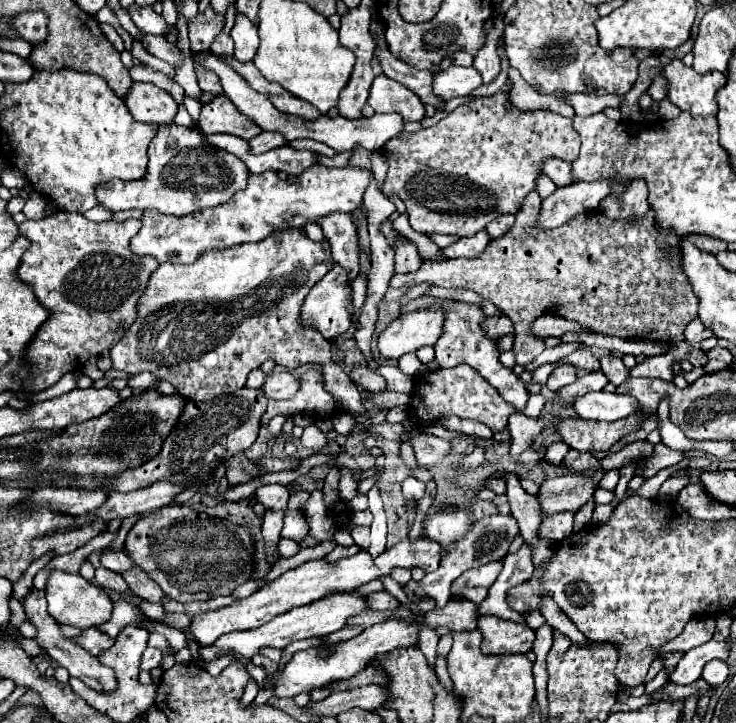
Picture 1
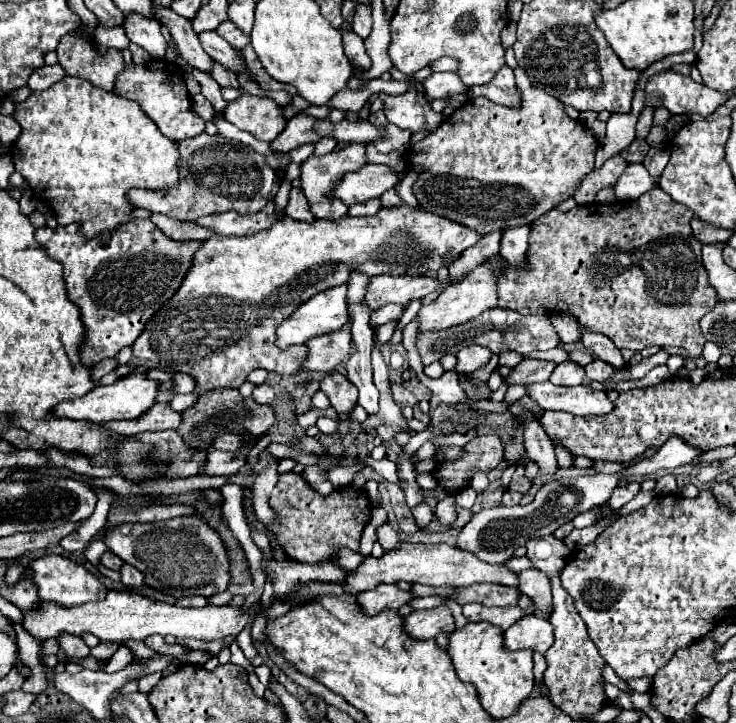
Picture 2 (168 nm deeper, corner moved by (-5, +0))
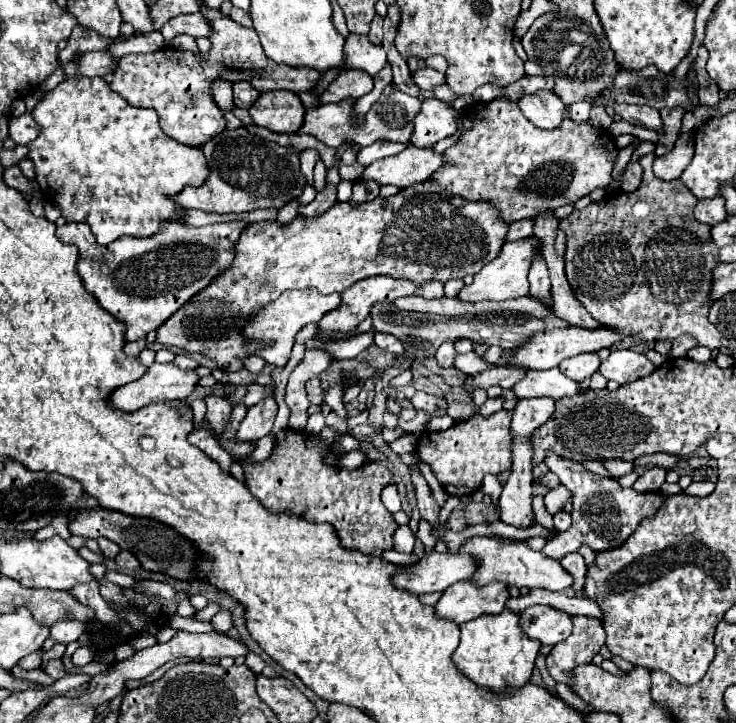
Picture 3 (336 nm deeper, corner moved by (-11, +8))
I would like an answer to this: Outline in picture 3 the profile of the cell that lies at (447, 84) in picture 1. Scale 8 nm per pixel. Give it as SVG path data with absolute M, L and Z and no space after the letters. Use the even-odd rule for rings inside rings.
M431 68L417 70L417 72L413 72L411 76L413 76L413 82L415 82L421 90L435 90L435 86L445 84L445 74L435 72L435 70L431 70Z

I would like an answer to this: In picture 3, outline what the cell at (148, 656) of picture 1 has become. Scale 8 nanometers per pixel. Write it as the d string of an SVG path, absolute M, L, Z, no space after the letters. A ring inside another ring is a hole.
M61 659L47 660L47 662L43 662L43 664L41 664L41 670L43 670L45 674L53 676L55 680L59 680L59 678L63 678L63 676L67 674L65 668L63 668L63 664L61 664Z

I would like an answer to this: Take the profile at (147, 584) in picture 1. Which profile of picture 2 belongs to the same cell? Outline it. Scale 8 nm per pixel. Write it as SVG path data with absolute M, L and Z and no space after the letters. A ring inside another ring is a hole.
M125 564L121 568L121 584L129 586L129 588L141 588L145 584L145 576L135 566Z

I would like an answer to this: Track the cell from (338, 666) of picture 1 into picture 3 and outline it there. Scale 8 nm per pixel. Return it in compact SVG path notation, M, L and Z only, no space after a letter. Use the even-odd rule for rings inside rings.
M463 580L449 586L437 602L437 616L451 618L459 624L483 614L499 614L509 600L509 586L505 582L491 582L479 586L473 580Z

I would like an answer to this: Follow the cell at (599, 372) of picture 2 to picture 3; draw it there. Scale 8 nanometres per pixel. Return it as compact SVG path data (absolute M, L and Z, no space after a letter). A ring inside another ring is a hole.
M615 350L607 360L601 362L599 372L607 380L615 380L617 384L627 384L633 380L651 374L655 366L649 362L645 354L637 354L633 350Z

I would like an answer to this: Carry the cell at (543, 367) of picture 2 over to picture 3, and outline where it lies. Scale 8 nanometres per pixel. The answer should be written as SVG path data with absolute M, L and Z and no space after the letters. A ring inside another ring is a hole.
M499 366L499 368L489 368L489 370L483 370L471 378L465 380L463 388L465 392L471 396L477 388L483 388L483 390L489 390L491 386L501 386L501 388L511 388L515 382L519 382L521 378L525 376L523 370L513 370L513 368L507 368L507 366Z

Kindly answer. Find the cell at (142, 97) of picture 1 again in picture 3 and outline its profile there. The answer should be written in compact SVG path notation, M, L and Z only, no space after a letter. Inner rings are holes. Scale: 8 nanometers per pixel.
M203 4L201 14L211 22L211 50L209 52L185 52L185 50L157 50L151 54L127 54L119 60L119 66L113 74L111 88L121 94L131 106L135 108L153 108L159 114L159 124L165 134L175 138L177 142L185 146L203 146L203 142L209 142L215 138L215 134L221 134L225 130L225 118L223 110L217 106L217 102L211 96L211 82L215 80L227 80L227 82L253 82L255 88L261 88L263 92L269 90L289 90L289 92L307 92L313 90L321 74L315 74L315 70L295 70L291 66L279 66L271 62L265 54L263 48L259 46L259 36L255 34L253 28L239 26L237 22L231 22L229 16L221 14L221 10L207 10Z

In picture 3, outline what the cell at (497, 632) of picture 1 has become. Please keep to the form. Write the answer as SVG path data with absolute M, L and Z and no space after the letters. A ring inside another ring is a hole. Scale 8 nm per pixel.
M535 604L521 614L521 628L529 638L539 640L541 644L555 646L571 634L573 622L571 616L563 610Z

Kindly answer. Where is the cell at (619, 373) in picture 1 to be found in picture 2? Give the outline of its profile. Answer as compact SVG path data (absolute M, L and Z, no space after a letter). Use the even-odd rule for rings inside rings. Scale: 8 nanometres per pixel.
M581 326L581 330L583 330L583 344L585 344L585 348L587 350L591 350L599 360L603 360L603 362L609 362L611 366L615 366L615 368L623 368L627 362L623 360L623 356L621 356L621 350L607 338L607 336L603 336L603 334L593 334L593 332L589 332L587 328L583 328Z

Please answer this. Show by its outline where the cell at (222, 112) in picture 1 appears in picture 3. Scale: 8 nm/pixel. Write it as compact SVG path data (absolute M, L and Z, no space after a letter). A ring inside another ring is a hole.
M281 90L281 92L263 92L259 96L259 100L249 108L249 114L257 126L269 128L271 132L279 132L279 134L291 134L291 132L297 132L299 126L303 124L305 108L303 108L303 104L295 92L283 92Z

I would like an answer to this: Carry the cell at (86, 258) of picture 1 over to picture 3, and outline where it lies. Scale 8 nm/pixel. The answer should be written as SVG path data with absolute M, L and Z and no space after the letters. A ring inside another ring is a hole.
M69 222L57 228L57 236L79 248L81 258L77 272L83 278L85 288L109 314L127 326L125 334L127 342L131 342L157 330L167 318L171 318L171 314L231 266L235 258L235 242L243 228L247 228L247 222L223 222L199 228L165 222L161 232L149 238L127 236L127 242L99 246L95 234L91 234L91 228L85 222Z

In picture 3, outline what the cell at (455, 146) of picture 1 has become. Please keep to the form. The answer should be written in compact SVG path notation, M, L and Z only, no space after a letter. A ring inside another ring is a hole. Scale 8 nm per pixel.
M503 98L487 104L477 104L467 116L473 120L473 128L463 130L461 140L445 152L445 166L433 174L433 180L441 184L447 194L461 196L465 200L493 202L505 222L533 218L545 210L575 204L595 188L607 188L611 182L611 172L619 150L613 136L603 128L593 128L589 122L575 124L565 116L563 124L557 130L541 130L523 116L515 102Z

